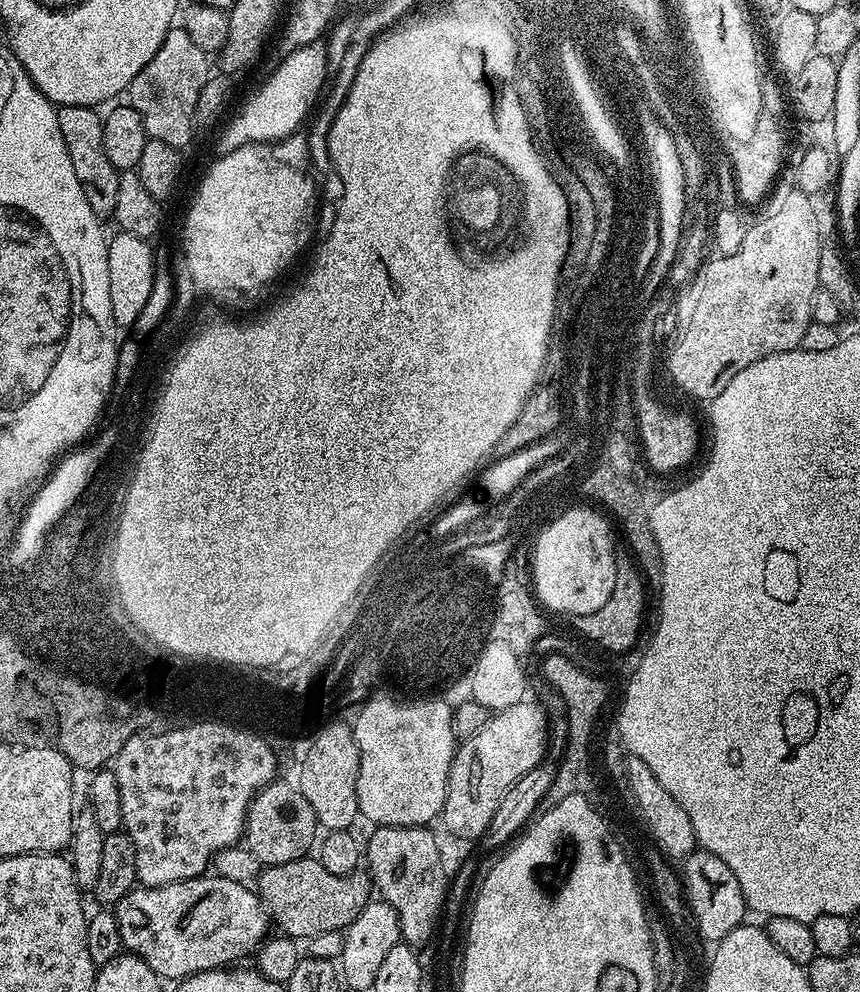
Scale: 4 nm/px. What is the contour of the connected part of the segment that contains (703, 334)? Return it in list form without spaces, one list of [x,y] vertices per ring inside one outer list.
[[[795,183],[782,184],[773,187],[758,215],[746,228],[738,251],[729,256],[716,254],[712,261],[704,262],[698,275],[700,288],[684,288],[675,305],[674,332],[676,336],[680,335],[680,340],[676,338],[671,341],[666,359],[668,376],[686,395],[696,400],[710,402],[722,394],[726,386],[730,386],[730,378],[734,378],[734,374],[746,370],[746,366],[762,358],[799,349],[802,334],[813,321],[812,303],[820,288],[818,264],[822,247],[820,220],[816,217],[817,205],[813,197]]]

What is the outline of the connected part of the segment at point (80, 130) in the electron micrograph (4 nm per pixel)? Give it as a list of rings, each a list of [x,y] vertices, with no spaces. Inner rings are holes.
[[[86,106],[57,107],[58,130],[62,130],[62,142],[66,142],[66,150],[70,154],[70,162],[74,162],[74,174],[78,174],[78,182],[82,182],[82,194],[86,194],[86,202],[90,202],[90,210],[101,218],[112,216],[114,202],[118,199],[118,182],[120,172],[106,158],[106,146],[102,146],[101,113],[96,108]]]

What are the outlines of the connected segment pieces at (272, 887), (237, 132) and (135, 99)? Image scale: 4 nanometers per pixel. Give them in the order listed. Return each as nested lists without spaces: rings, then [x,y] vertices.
[[[316,858],[269,864],[261,871],[254,888],[268,910],[271,923],[275,927],[277,924],[283,935],[293,938],[343,933],[370,902],[370,880],[363,871],[357,870],[350,876],[335,876]]]
[[[319,39],[302,45],[298,50],[288,52],[285,55],[286,58],[281,62],[280,66],[247,100],[246,104],[219,138],[216,144],[219,155],[232,153],[234,150],[248,144],[271,143],[273,140],[284,140],[299,131],[302,126],[300,124],[306,114],[308,113],[308,116],[315,107],[328,78],[328,72],[326,76],[328,54],[324,43],[323,39]]]
[[[174,26],[168,31],[162,46],[158,46],[158,54],[142,66],[126,93],[127,99],[132,99],[129,100],[131,108],[142,114],[149,137],[179,150],[186,149],[192,140],[192,128],[197,127],[198,94],[202,94],[202,86],[210,75],[208,60],[209,53],[198,50],[197,44],[182,26]]]

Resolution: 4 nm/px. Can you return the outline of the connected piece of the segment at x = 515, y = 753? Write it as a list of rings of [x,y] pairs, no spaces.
[[[525,698],[500,712],[492,712],[486,726],[482,726],[474,738],[463,741],[452,759],[442,813],[449,834],[460,840],[479,841],[506,794],[510,794],[513,786],[538,766],[547,747],[548,715],[535,699]]]

